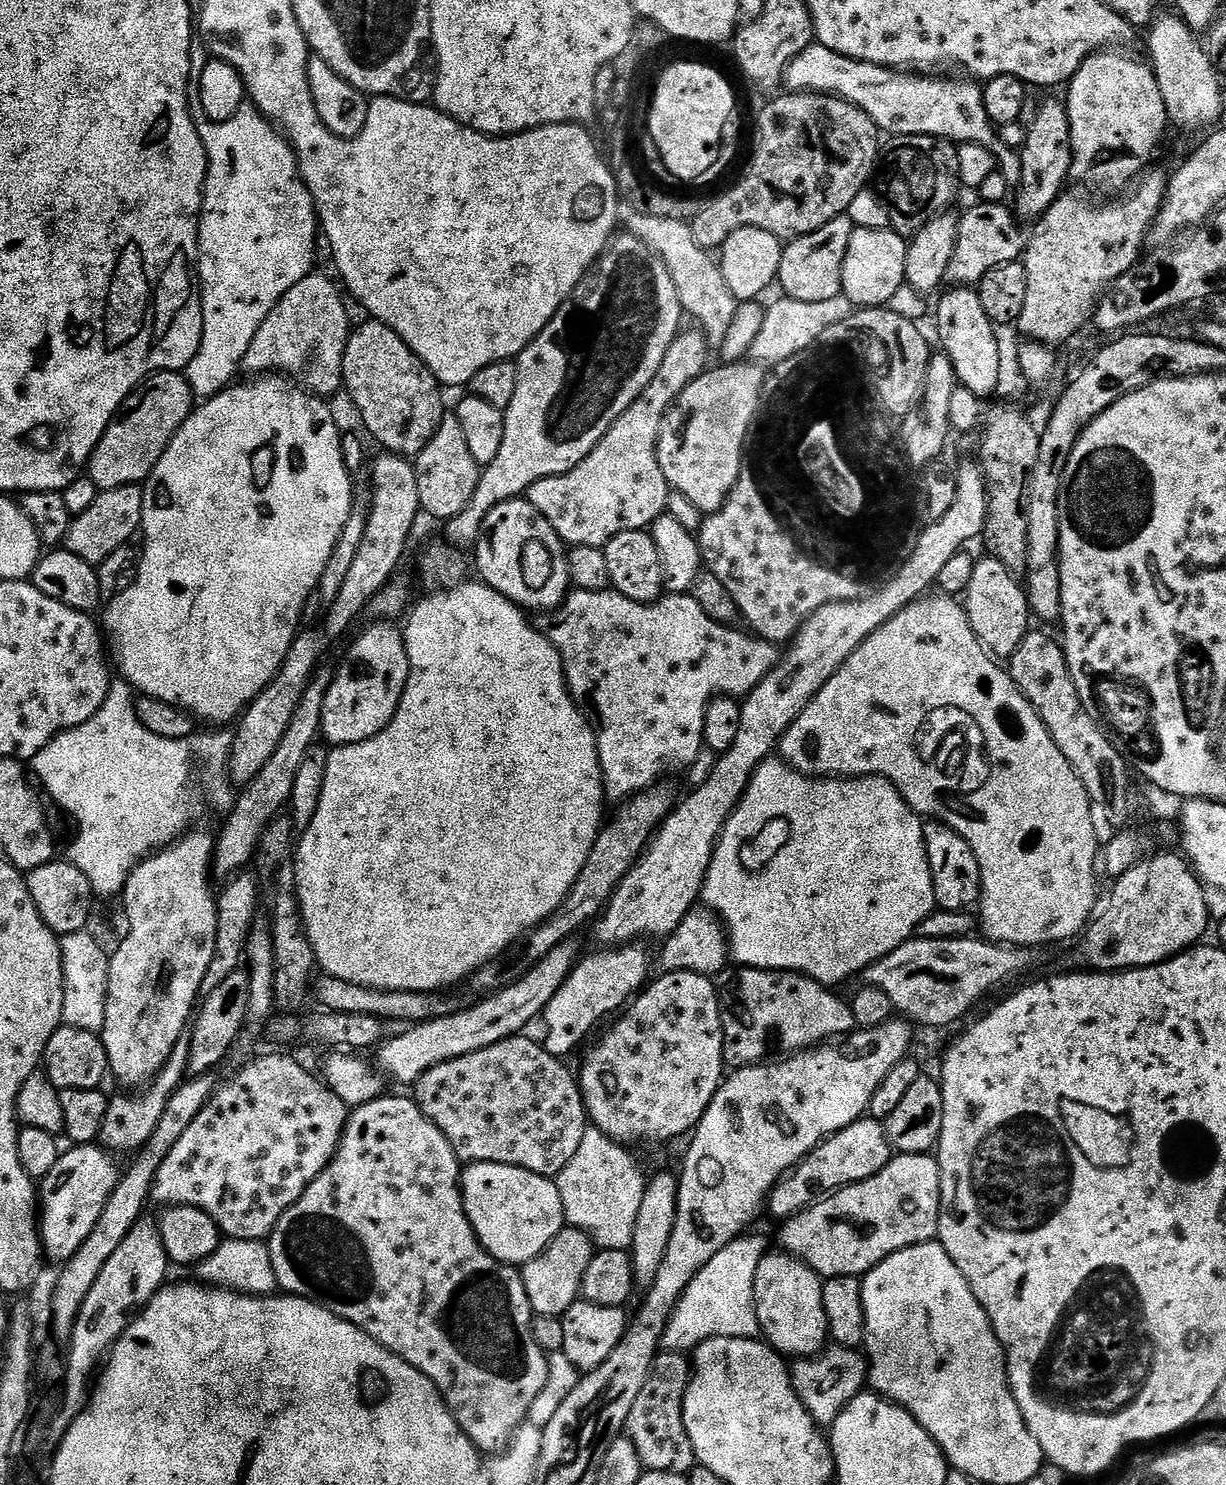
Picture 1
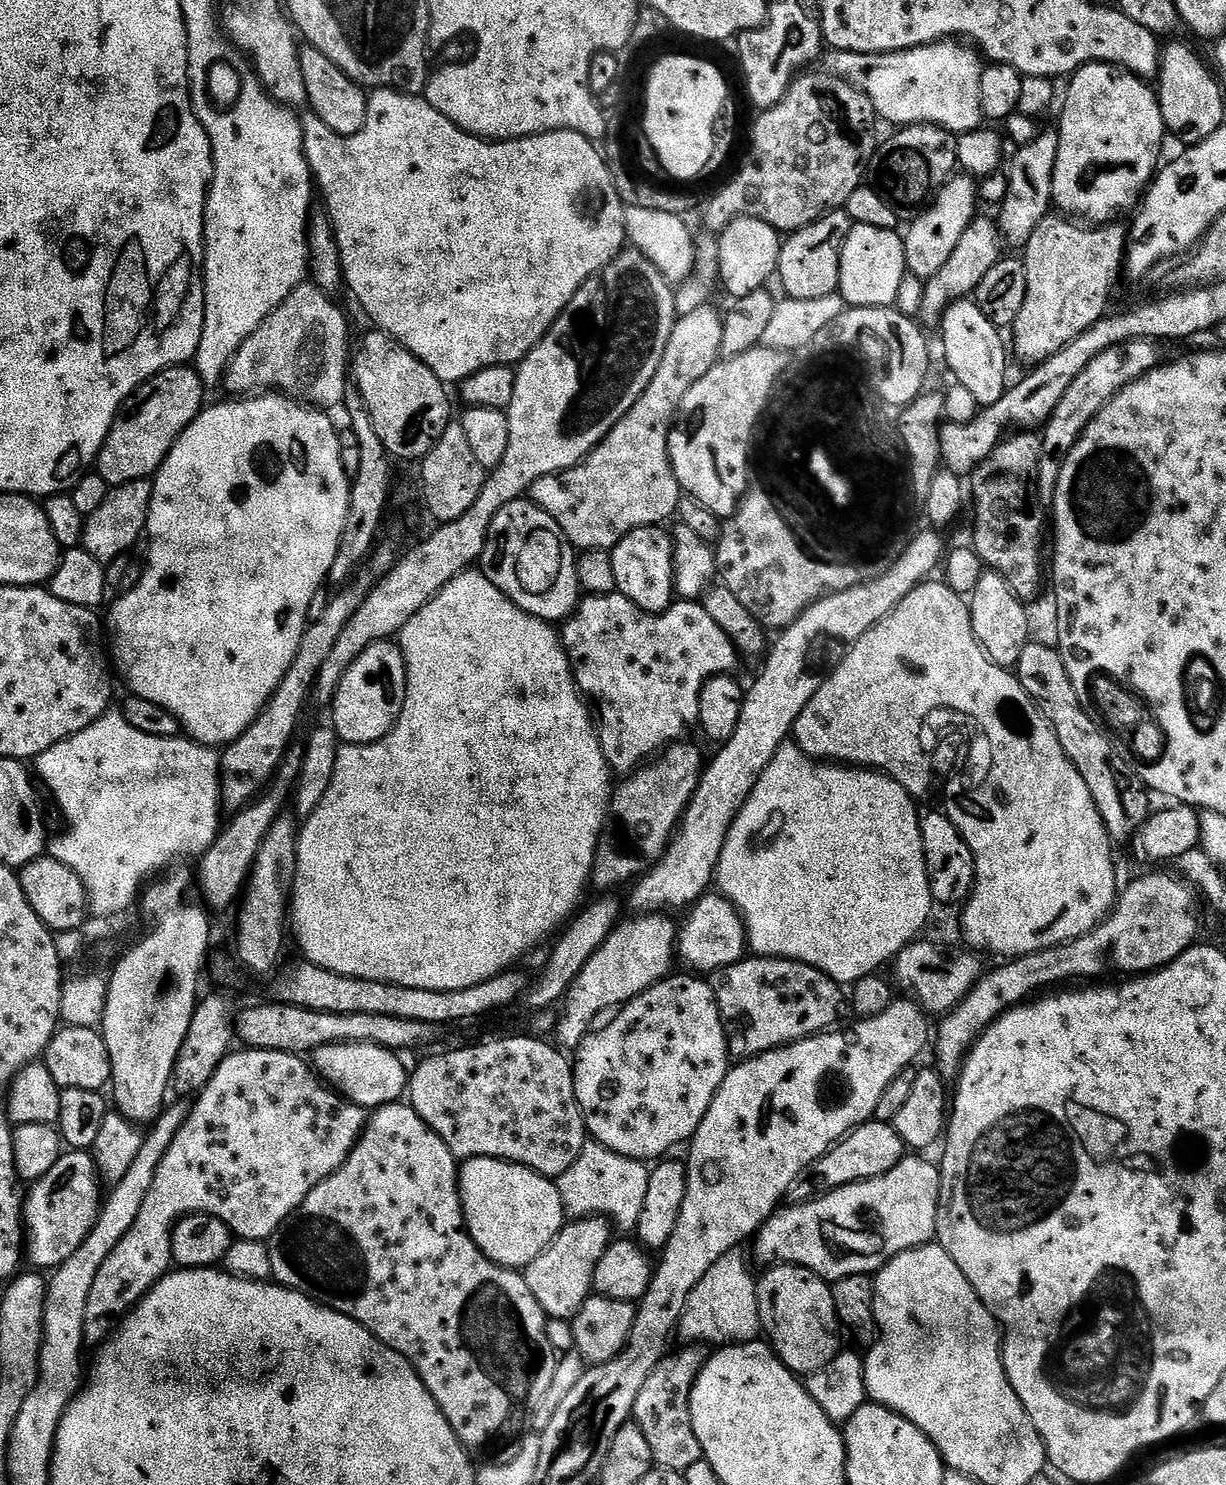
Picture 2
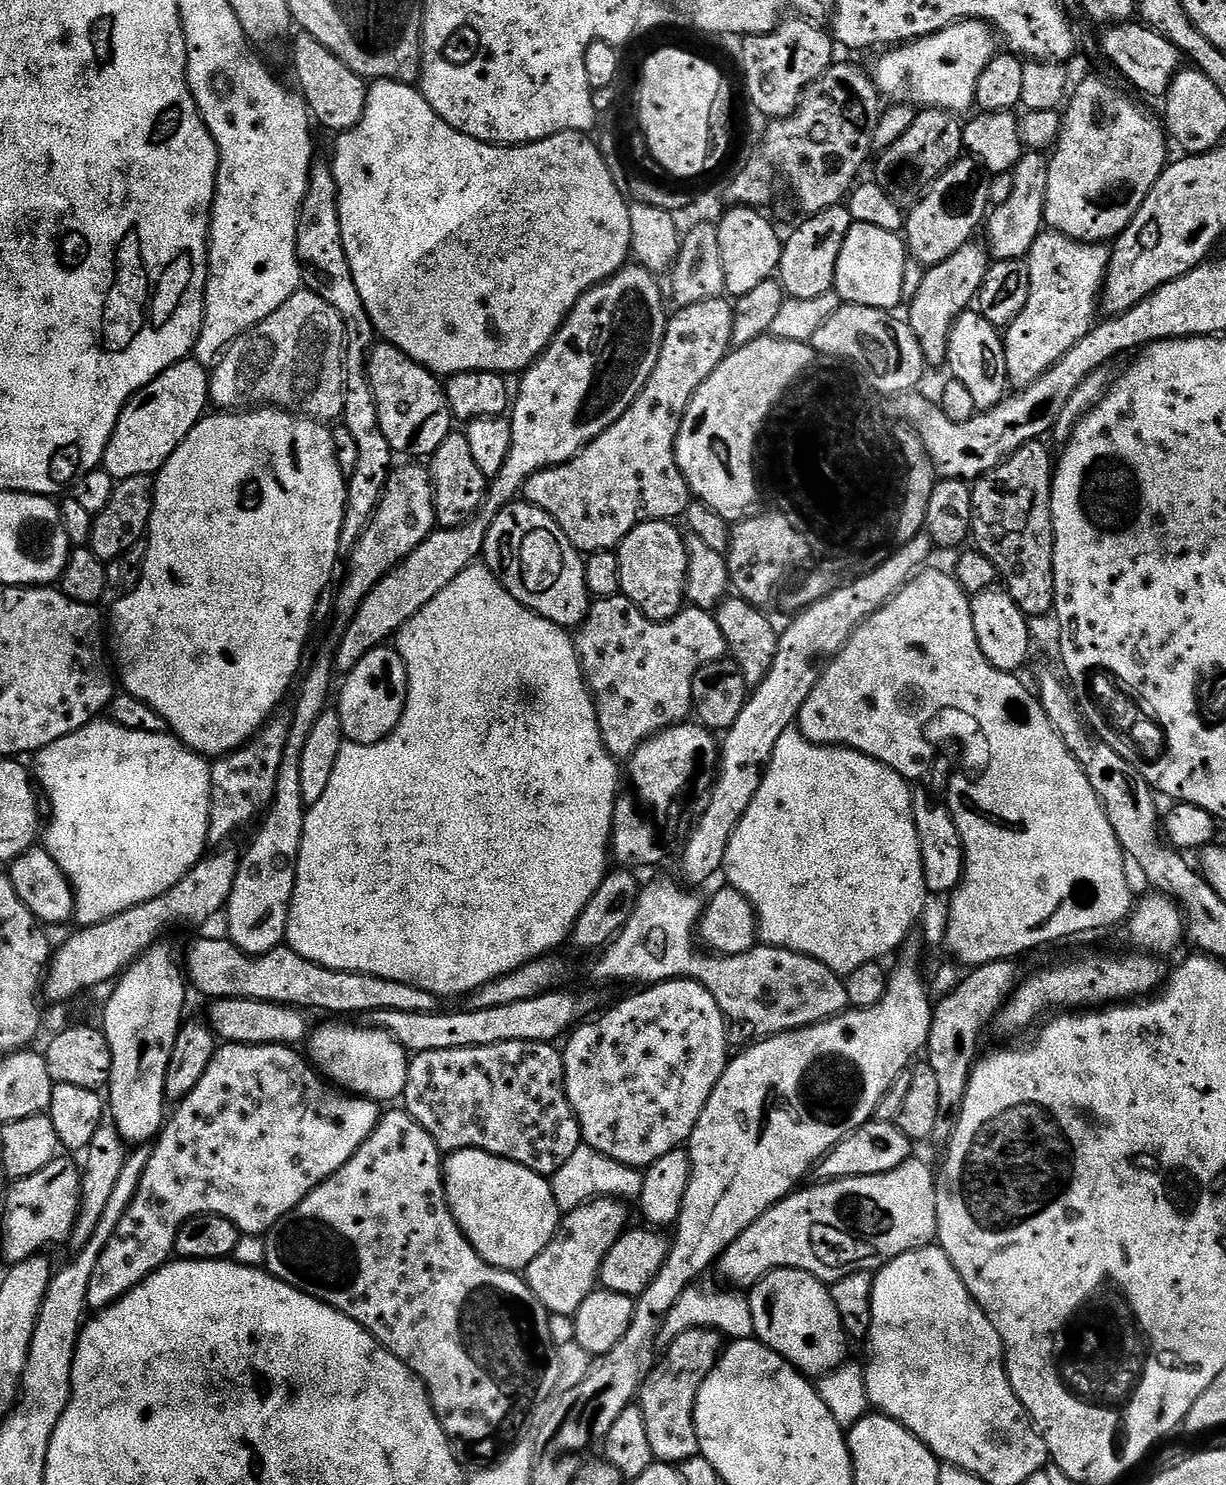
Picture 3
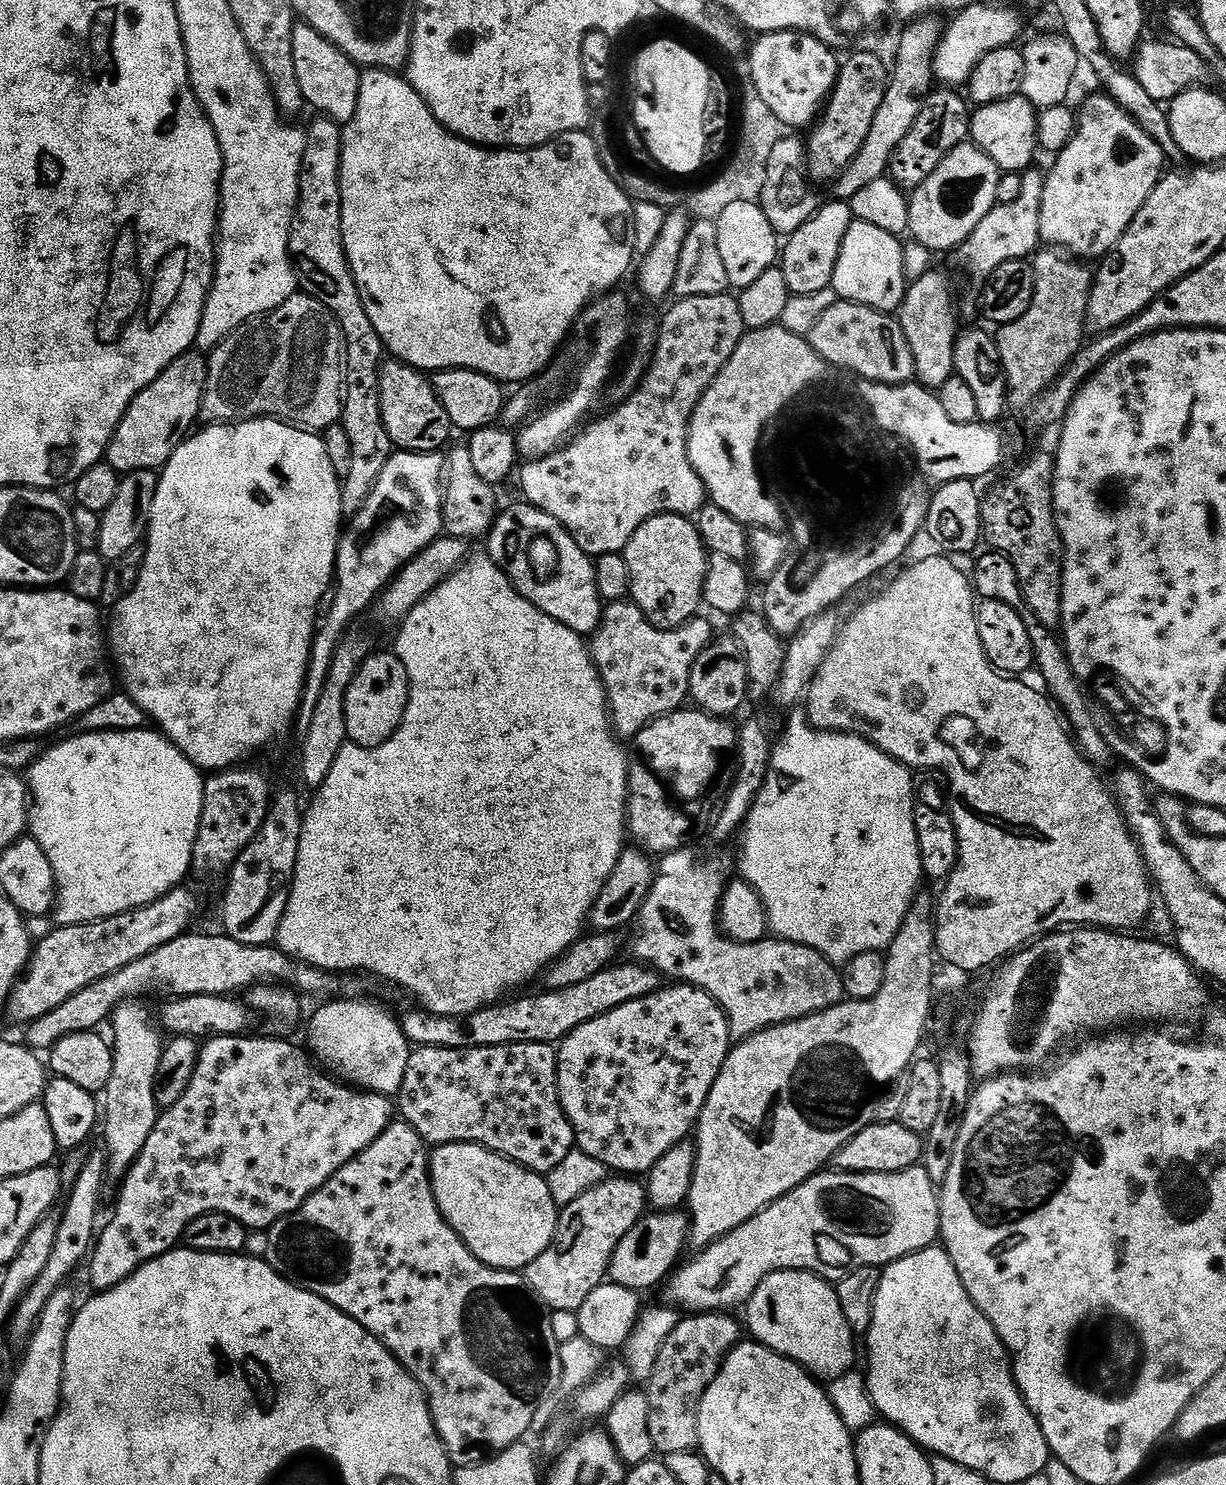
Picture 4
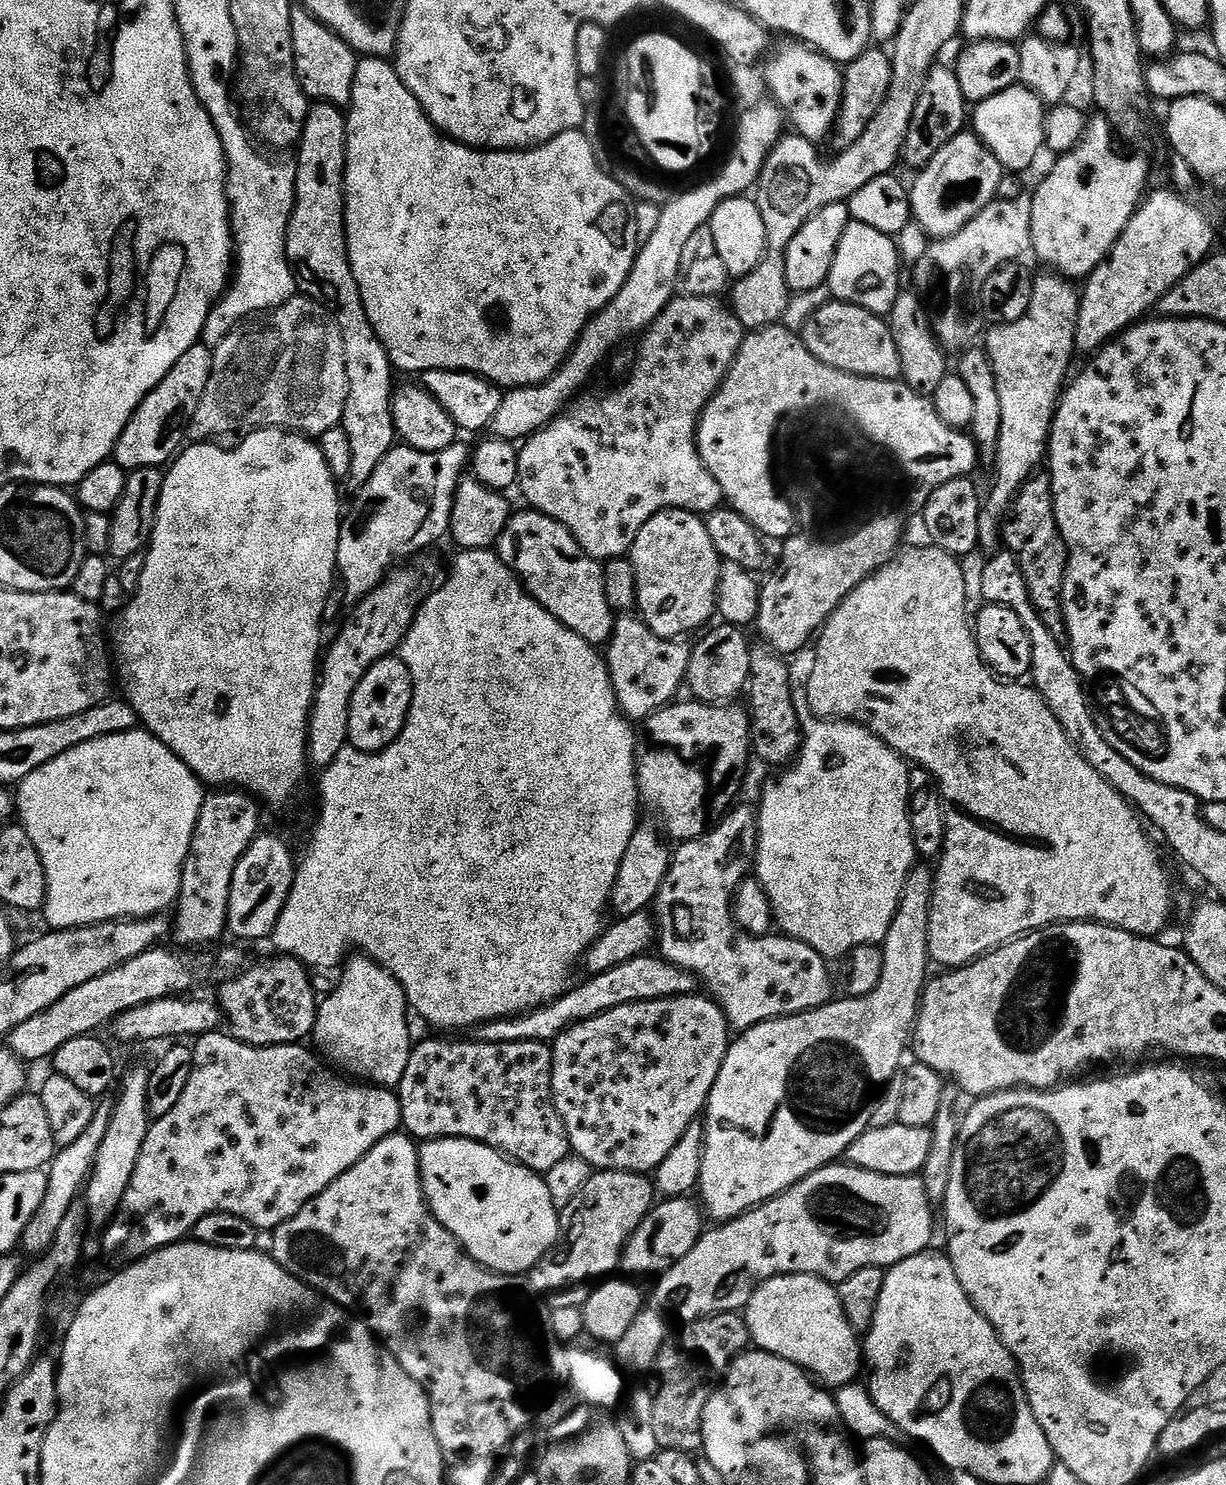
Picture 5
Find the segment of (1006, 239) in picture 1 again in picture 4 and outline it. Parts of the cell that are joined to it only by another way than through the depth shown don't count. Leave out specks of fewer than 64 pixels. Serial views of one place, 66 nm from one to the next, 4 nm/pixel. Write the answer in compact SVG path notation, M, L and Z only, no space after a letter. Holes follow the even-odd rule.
M931 270L918 281L907 285L904 302L898 309L898 327L906 336L914 358L915 379L923 388L938 390L950 382L956 371L956 312L952 309L952 284L937 270Z

